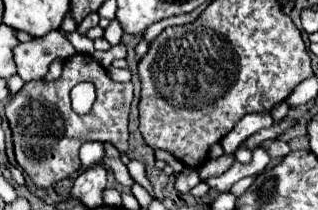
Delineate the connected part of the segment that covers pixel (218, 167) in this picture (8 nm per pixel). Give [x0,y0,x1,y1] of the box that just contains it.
[199,153,235,181]

